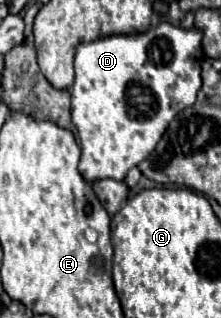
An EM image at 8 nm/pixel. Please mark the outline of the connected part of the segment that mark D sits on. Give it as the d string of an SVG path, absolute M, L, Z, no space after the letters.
M167 21L137 33L127 35L107 35L89 43L79 43L75 51L75 83L71 87L71 119L79 133L81 161L79 171L87 181L97 179L123 179L127 171L139 165L151 151L157 147L167 123L175 119L183 107L195 103L201 81L203 65L203 33L195 27L183 29Z

